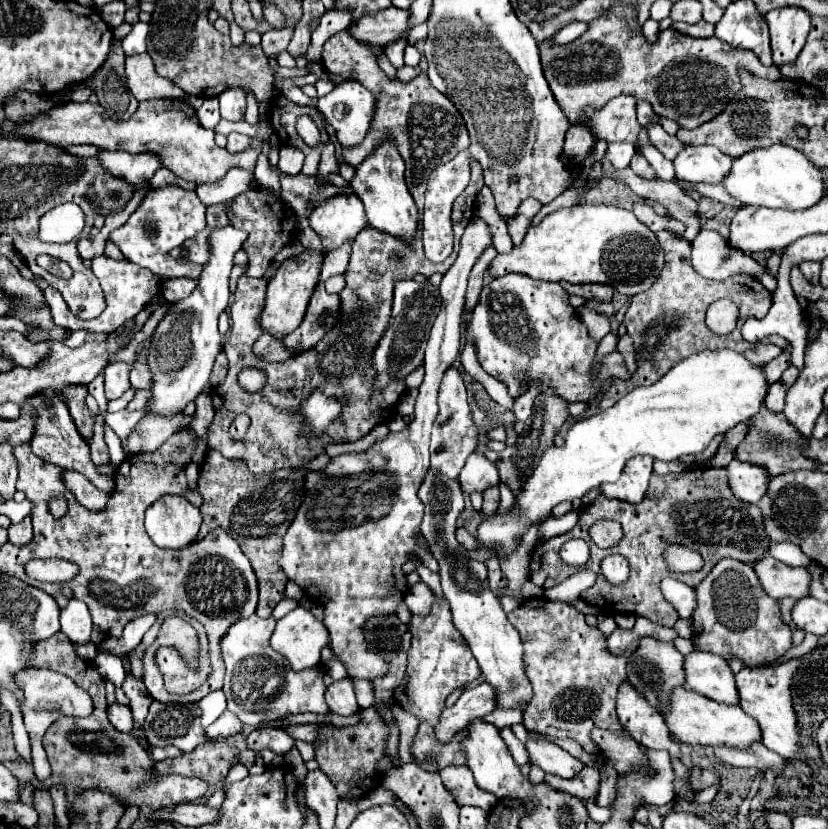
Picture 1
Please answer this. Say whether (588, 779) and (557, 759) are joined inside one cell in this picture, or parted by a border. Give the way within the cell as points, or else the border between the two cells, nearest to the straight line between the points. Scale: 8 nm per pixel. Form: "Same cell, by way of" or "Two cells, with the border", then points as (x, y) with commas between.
Two cells, with the border (546, 774), (560, 775), (560, 777), (563, 778), (574, 778), (574, 775), (577, 775), (581, 770), (583, 770), (585, 766)

